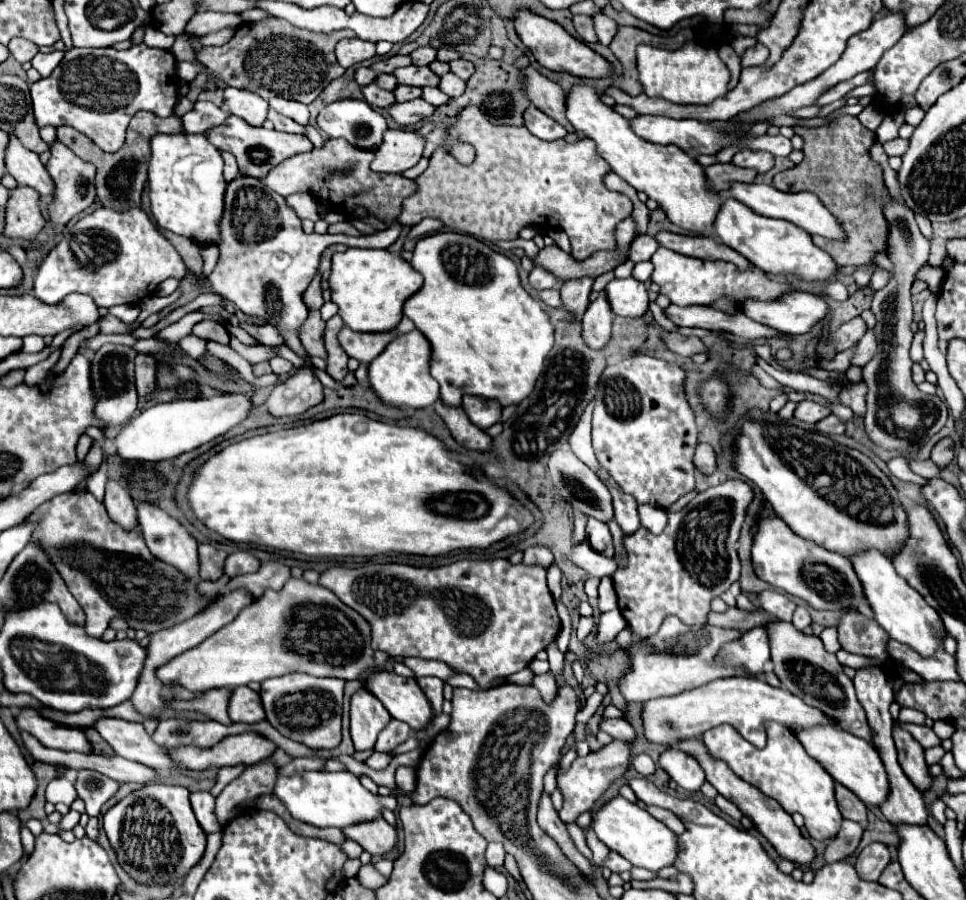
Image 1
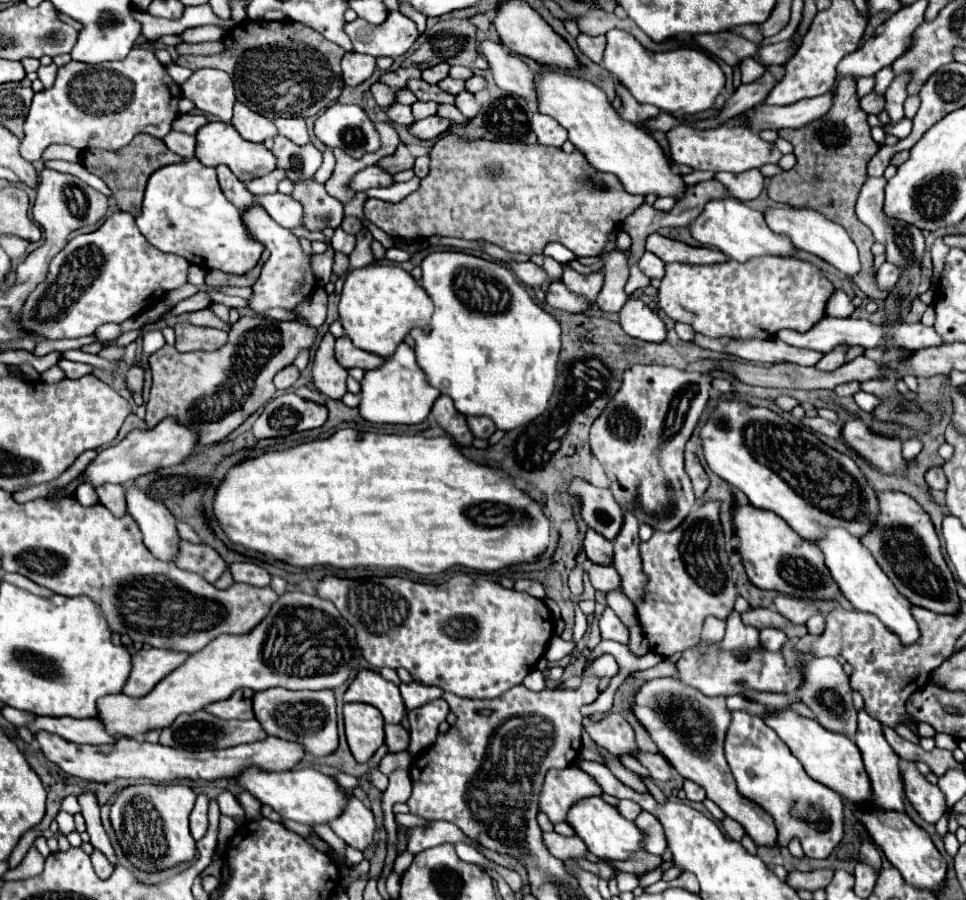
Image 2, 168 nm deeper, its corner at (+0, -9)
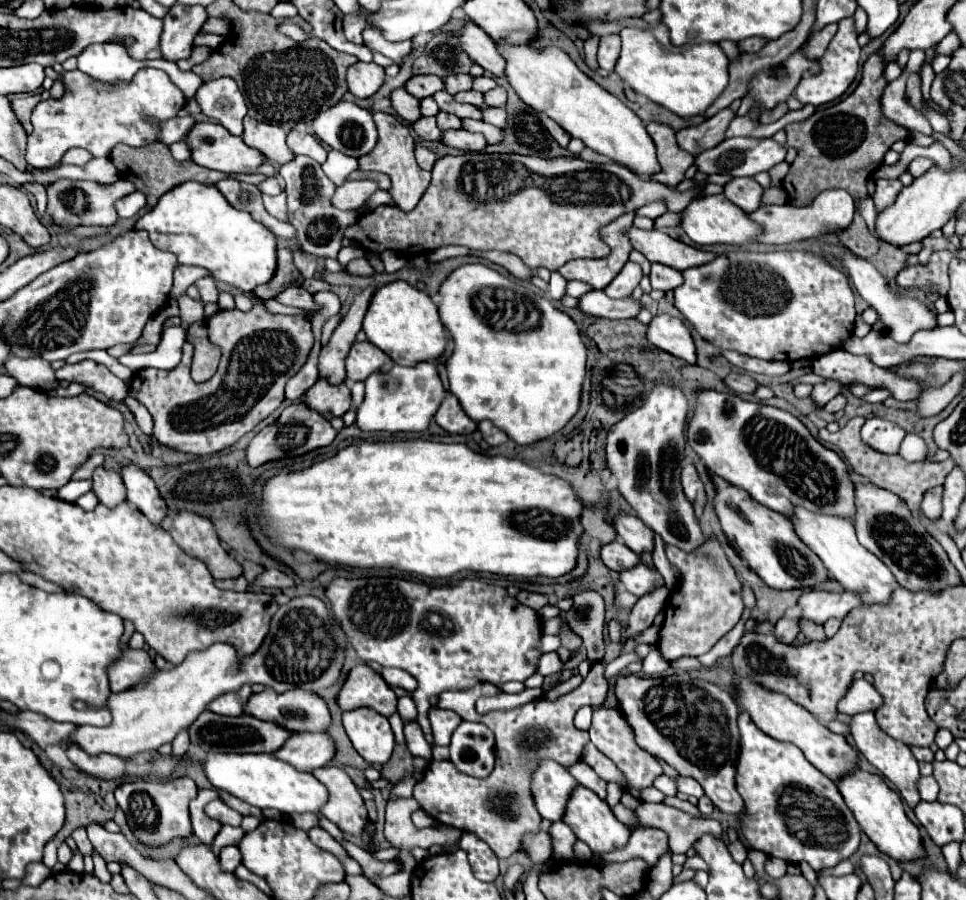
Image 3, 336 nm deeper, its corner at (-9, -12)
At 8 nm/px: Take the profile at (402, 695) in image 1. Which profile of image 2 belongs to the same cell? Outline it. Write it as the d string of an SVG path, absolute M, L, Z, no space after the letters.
M361 670L357 674L345 692L345 702L365 702L375 706L387 724L401 724L407 714L399 688L373 670Z

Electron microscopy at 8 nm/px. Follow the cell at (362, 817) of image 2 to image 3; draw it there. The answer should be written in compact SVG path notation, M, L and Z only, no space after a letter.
M322 767L310 771L328 789L328 801L322 805L322 815L336 823L342 831L360 835L368 819L364 799L360 797L356 785L340 767Z

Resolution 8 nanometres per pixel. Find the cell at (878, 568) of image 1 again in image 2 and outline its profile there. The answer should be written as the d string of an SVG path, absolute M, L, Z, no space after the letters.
M831 528L829 532L825 532L825 536L817 542L817 546L821 548L823 556L825 556L825 564L833 576L833 580L837 582L841 594L861 612L871 612L875 614L883 624L887 624L885 628L889 628L891 632L895 632L901 640L901 644L915 644L921 636L919 632L919 624L917 620L911 616L911 608L913 604L901 596L897 592L897 588L891 584L891 580L887 578L887 574L879 568L879 564L875 562L875 558L871 556L871 552L863 546L863 542L855 536L851 536L845 528Z

